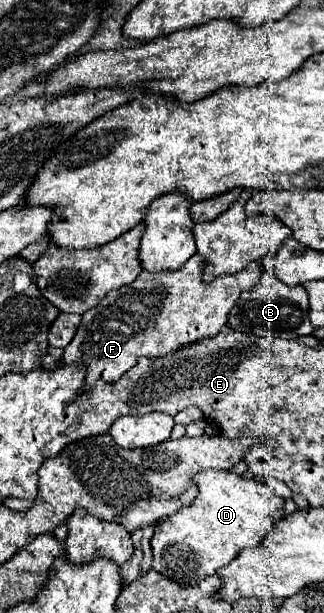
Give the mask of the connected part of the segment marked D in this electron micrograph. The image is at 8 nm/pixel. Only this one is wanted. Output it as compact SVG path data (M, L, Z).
M201 470L193 476L199 488L191 506L177 510L155 528L151 538L153 570L179 584L195 584L227 566L243 548L255 548L283 514L285 500L259 480L245 480L231 470Z

